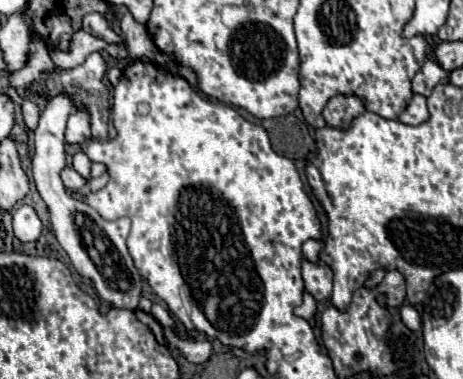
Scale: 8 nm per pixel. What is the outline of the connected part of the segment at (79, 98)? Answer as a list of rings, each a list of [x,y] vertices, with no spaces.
[[[92,52],[84,64],[70,68],[70,70],[62,70],[58,66],[54,66],[52,72],[42,72],[38,80],[34,80],[28,88],[26,94],[28,96],[44,96],[44,98],[54,98],[56,94],[72,94],[72,102],[78,110],[88,110],[90,114],[90,126],[92,126],[92,138],[100,140],[106,138],[108,134],[108,118],[110,118],[110,88],[104,82],[106,76],[106,60],[102,58],[100,52]]]

